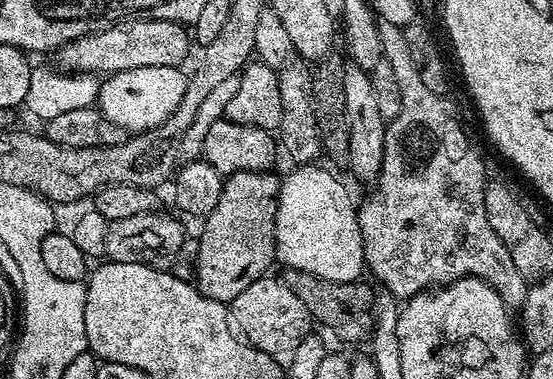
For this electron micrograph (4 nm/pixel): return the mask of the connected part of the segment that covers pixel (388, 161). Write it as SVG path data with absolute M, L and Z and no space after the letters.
M381 20L378 35L384 60L394 67L398 87L402 87L402 111L387 122L384 131L382 167L374 182L376 190L364 202L359 202L356 210L367 272L373 273L384 284L383 288L397 299L416 297L463 277L476 277L494 287L505 305L523 306L530 283L520 274L518 267L514 267L510 251L506 251L502 239L494 235L494 227L490 227L490 219L486 219L486 176L479 151L472 146L455 107L447 101L449 98L430 91L426 83L422 83L414 59L410 59L410 47L403 28Z

